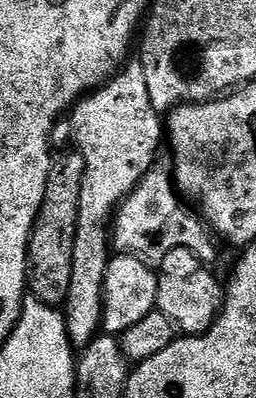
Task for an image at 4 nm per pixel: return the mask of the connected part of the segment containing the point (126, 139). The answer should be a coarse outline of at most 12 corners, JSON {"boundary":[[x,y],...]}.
{"boundary":[[139,60],[70,111],[85,160],[72,347],[103,324],[113,215],[156,165],[165,122]]}

